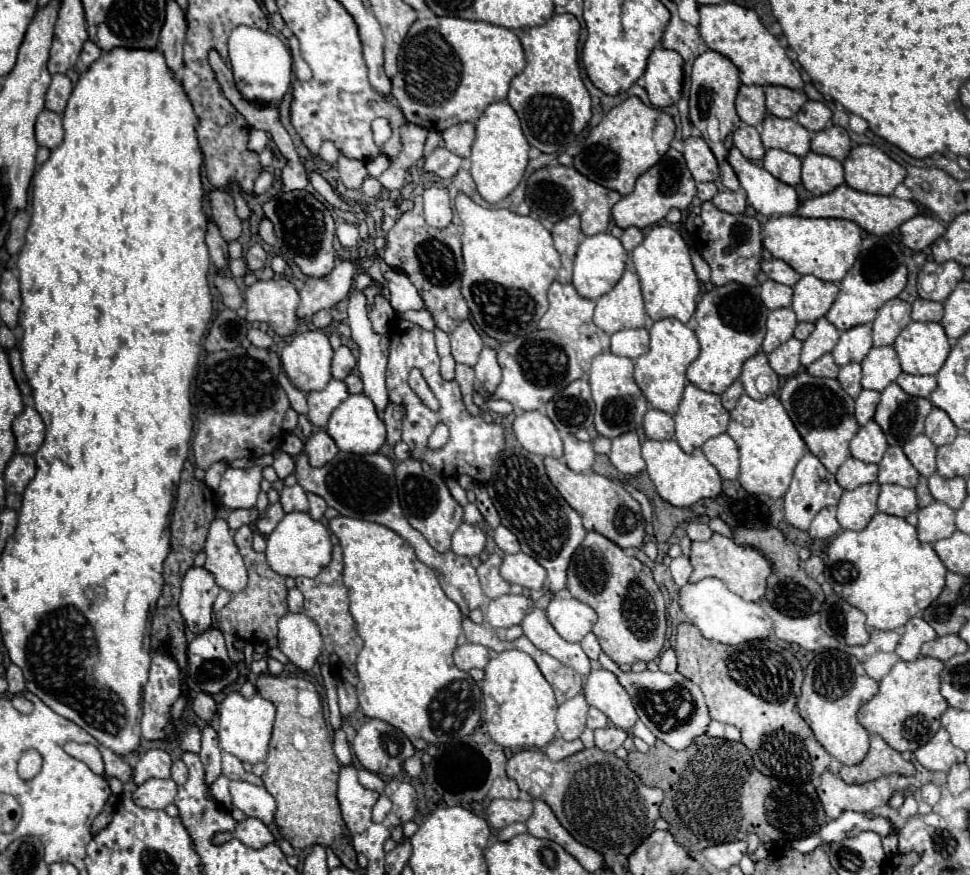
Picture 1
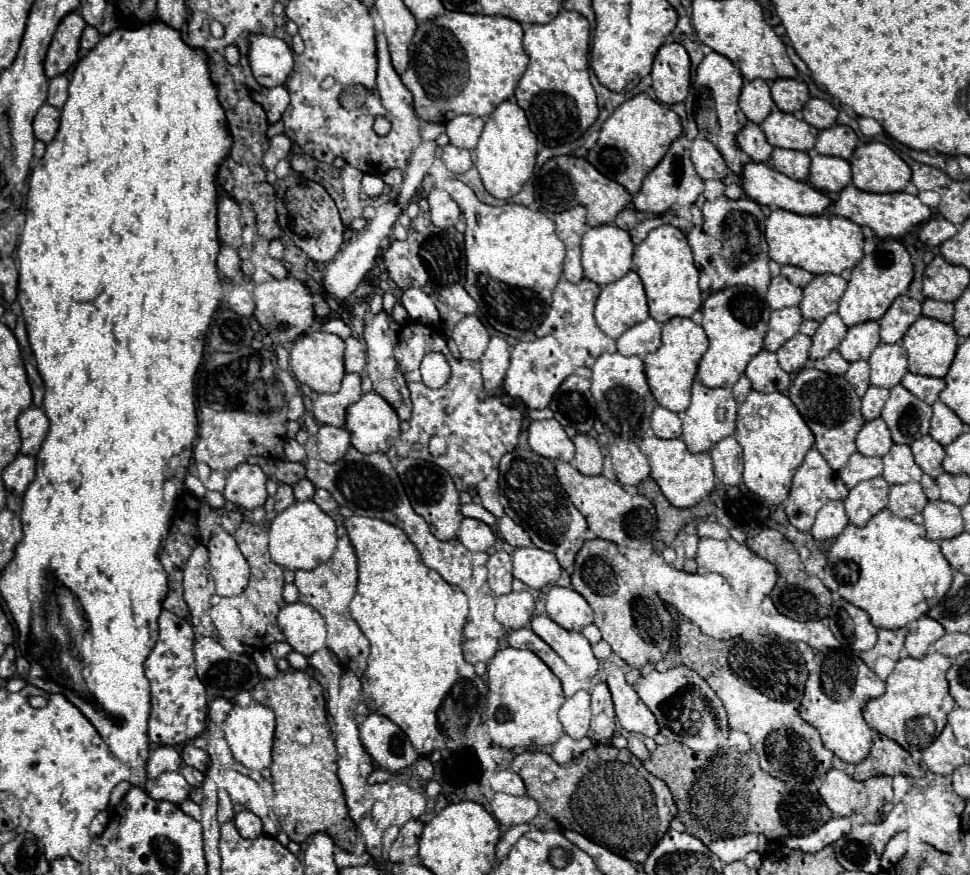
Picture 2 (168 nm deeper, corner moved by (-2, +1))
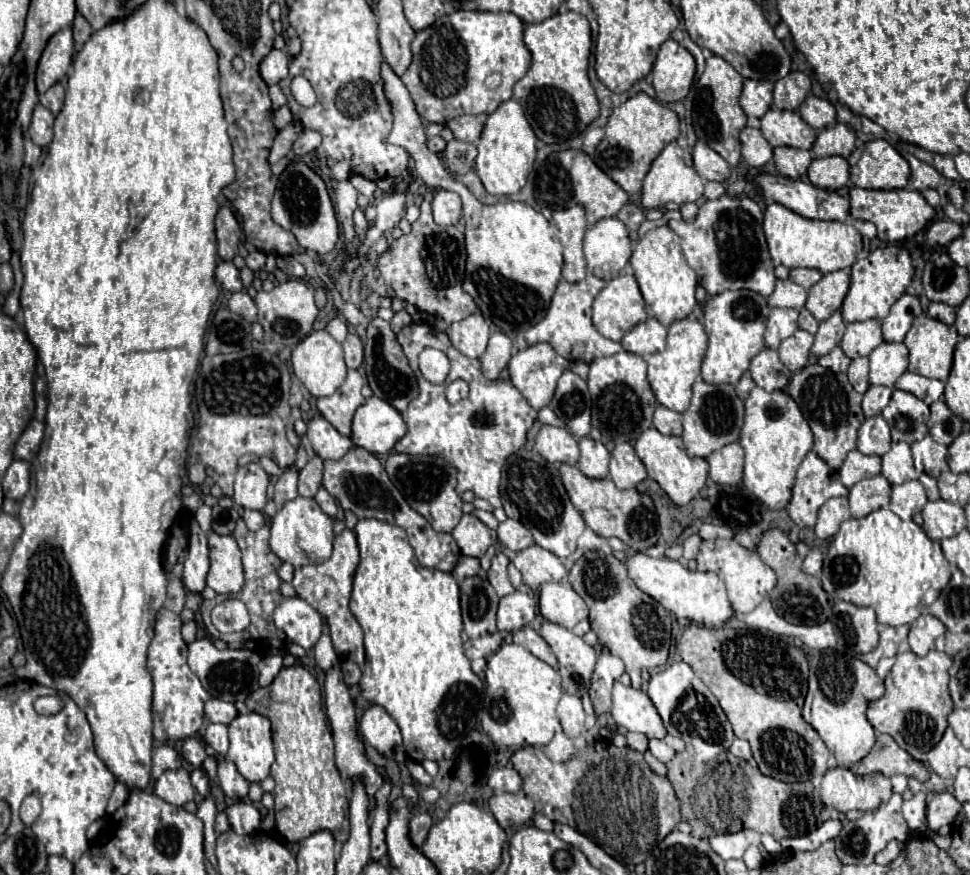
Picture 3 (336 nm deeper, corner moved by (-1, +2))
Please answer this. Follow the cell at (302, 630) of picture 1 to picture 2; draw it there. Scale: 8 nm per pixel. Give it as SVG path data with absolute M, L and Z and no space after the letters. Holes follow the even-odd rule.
M303 603L283 605L277 621L293 651L309 657L323 649L327 639L327 623L313 607Z

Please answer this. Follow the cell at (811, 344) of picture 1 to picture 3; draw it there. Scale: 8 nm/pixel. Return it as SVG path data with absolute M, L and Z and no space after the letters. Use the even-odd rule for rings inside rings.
M834 312L828 320L820 322L820 328L816 332L816 340L812 346L812 354L820 358L820 356L828 354L834 346L838 346L844 336L844 328L846 328L846 324L844 324L840 312Z

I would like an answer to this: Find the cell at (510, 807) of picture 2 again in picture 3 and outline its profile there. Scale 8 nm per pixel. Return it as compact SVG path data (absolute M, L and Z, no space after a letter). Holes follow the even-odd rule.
M524 792L518 794L496 794L490 798L490 810L498 824L508 828L520 828L534 814L534 802Z

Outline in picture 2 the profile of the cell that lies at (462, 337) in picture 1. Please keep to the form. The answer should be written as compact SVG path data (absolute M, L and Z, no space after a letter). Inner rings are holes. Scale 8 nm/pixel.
M465 315L455 325L451 337L459 345L461 357L463 359L475 359L475 361L481 359L481 355L489 343L489 335L475 315Z

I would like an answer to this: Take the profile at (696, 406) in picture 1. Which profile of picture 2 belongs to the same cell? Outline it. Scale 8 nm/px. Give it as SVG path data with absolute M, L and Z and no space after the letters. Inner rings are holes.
M693 381L691 391L691 405L679 415L683 421L683 441L687 443L687 449L697 453L709 449L713 443L717 443L723 437L733 435L735 431L735 415L737 415L737 403L731 395L731 389L711 389L705 387L699 381Z

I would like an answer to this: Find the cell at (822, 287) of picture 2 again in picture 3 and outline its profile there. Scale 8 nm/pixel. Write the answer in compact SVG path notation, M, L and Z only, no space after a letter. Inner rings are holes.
M844 270L824 274L822 280L808 290L808 300L806 300L808 312L818 322L830 318L836 310L840 310L848 288L850 288L850 276Z

